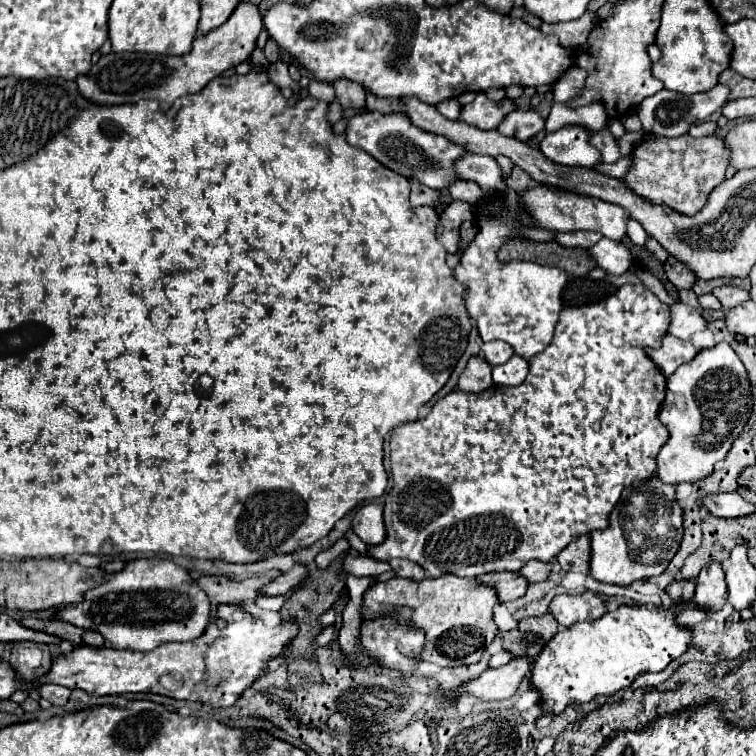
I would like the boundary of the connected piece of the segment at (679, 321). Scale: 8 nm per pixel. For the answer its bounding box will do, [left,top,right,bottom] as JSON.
[669,303,707,339]

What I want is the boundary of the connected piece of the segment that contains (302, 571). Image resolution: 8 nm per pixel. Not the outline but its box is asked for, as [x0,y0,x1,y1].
[259,565,307,597]

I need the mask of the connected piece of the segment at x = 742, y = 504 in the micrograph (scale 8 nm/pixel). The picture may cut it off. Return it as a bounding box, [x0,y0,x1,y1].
[701,491,753,517]

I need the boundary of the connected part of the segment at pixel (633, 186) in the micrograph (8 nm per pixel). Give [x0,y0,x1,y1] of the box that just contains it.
[623,133,727,215]

